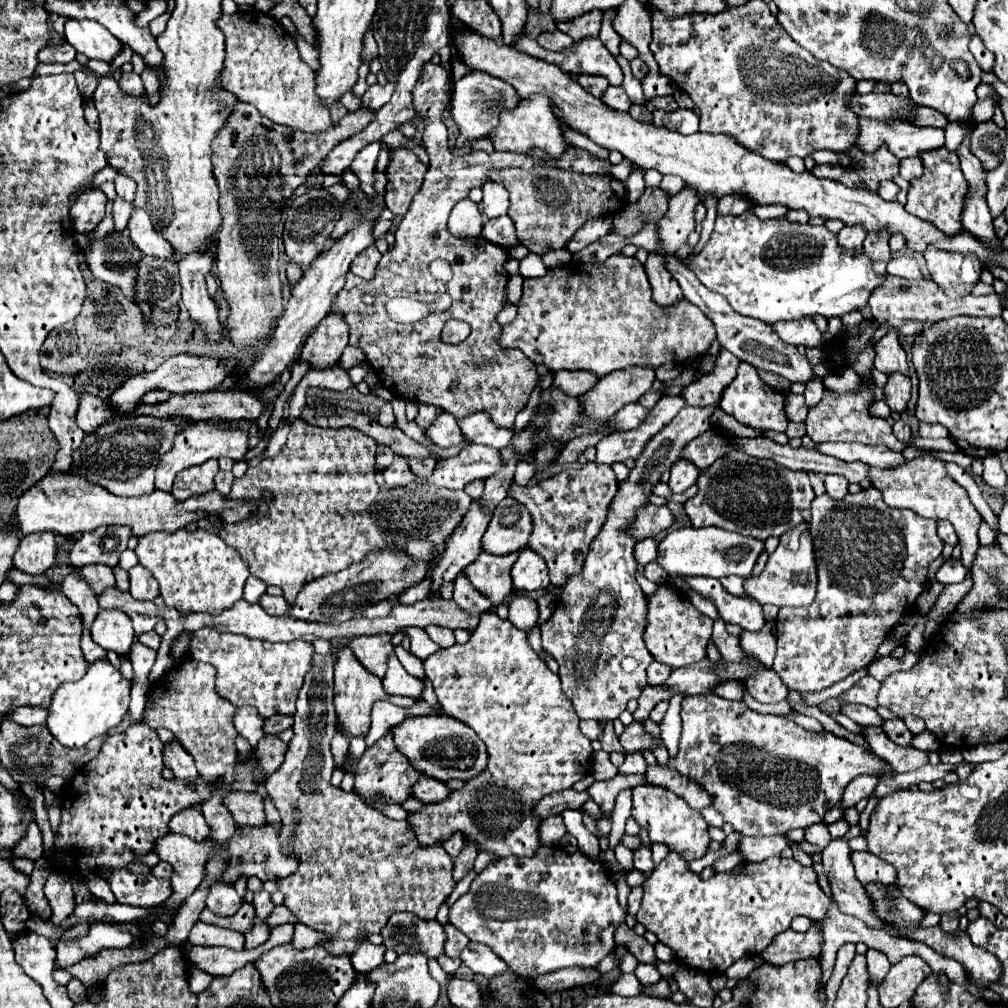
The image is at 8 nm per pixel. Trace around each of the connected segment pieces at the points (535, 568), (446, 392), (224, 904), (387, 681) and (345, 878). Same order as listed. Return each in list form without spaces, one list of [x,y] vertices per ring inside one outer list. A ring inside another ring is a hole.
[[[523,547],[519,551],[519,557],[511,569],[511,577],[513,577],[515,589],[521,589],[521,591],[537,591],[549,585],[545,561],[529,547]]]
[[[425,63],[421,77],[413,89],[413,105],[417,117],[423,119],[423,145],[429,155],[429,171],[425,175],[425,183],[417,197],[413,199],[409,211],[397,227],[397,243],[391,251],[381,257],[377,265],[377,273],[371,281],[365,281],[353,273],[347,273],[347,283],[339,291],[331,313],[343,313],[345,323],[349,325],[349,345],[363,349],[369,365],[379,375],[385,389],[389,389],[395,397],[437,405],[451,413],[457,421],[473,415],[487,413],[491,423],[497,427],[515,429],[515,417],[523,411],[535,381],[537,371],[535,365],[517,349],[503,349],[499,345],[501,325],[497,323],[499,311],[505,307],[505,293],[509,273],[503,269],[509,259],[509,251],[501,245],[493,245],[483,237],[459,239],[453,237],[447,229],[449,209],[467,197],[471,187],[485,183],[487,169],[505,169],[505,167],[533,167],[537,163],[555,165],[561,169],[573,169],[581,173],[609,173],[611,163],[597,161],[585,149],[573,147],[561,163],[553,163],[545,159],[541,151],[525,153],[509,153],[509,151],[475,151],[469,155],[453,155],[447,147],[447,127],[441,121],[441,113],[445,109],[445,83],[449,71],[443,65]],[[433,259],[445,259],[451,263],[453,279],[449,283],[441,283],[431,277],[429,263]],[[369,293],[375,297],[373,305],[363,305],[361,295]],[[449,293],[453,303],[445,313],[431,313],[417,323],[403,325],[389,319],[385,311],[387,299],[393,297],[411,297],[423,303],[433,301],[437,295]],[[461,319],[471,325],[471,335],[457,343],[449,345],[441,341],[441,329],[445,321]]]
[[[213,883],[211,885],[209,897],[207,897],[207,909],[213,911],[215,915],[221,915],[221,917],[235,915],[237,909],[241,907],[241,903],[243,901],[231,883]]]
[[[389,657],[389,669],[383,679],[383,689],[389,695],[407,695],[413,699],[421,699],[425,691],[425,683],[417,677],[411,677],[397,657]]]
[[[333,649],[329,655],[313,655],[315,667],[309,675],[305,675],[305,687],[301,687],[301,695],[297,697],[293,723],[295,737],[289,743],[283,765],[265,781],[265,791],[283,819],[279,835],[281,847],[285,853],[293,851],[299,859],[299,867],[293,875],[275,879],[277,889],[285,895],[283,905],[299,919],[299,923],[327,935],[327,939],[319,943],[325,951],[333,955],[353,955],[363,937],[379,933],[393,913],[413,911],[421,919],[435,919],[439,905],[447,901],[457,883],[453,879],[453,859],[441,843],[429,847],[419,845],[409,823],[389,819],[381,811],[367,805],[357,793],[347,793],[341,787],[331,785],[331,773],[335,767],[327,763],[325,751],[329,751],[331,737],[337,731],[337,715],[333,707],[335,653],[337,651]]]

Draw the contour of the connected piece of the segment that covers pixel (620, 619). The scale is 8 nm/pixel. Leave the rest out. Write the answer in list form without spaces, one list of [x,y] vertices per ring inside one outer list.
[[[717,403],[711,407],[683,407],[671,423],[647,441],[645,451],[639,453],[633,469],[629,469],[629,477],[619,483],[609,505],[607,521],[589,545],[581,571],[559,587],[561,593],[555,599],[553,615],[541,627],[543,649],[559,663],[563,693],[573,703],[579,719],[617,719],[619,713],[625,711],[627,701],[637,699],[647,685],[647,667],[653,661],[643,641],[647,627],[647,595],[635,579],[637,559],[633,551],[637,541],[627,531],[637,511],[649,503],[661,475],[681,459],[683,447],[709,429],[709,417],[715,409]]]

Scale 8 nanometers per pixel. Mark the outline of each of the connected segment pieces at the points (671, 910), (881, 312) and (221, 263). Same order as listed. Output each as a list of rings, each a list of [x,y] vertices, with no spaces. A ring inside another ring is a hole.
[[[671,851],[645,879],[645,897],[637,913],[637,921],[655,933],[657,939],[667,945],[681,965],[701,969],[705,973],[723,973],[731,963],[743,955],[759,955],[777,933],[789,929],[791,919],[805,915],[811,921],[821,921],[831,905],[831,899],[823,893],[817,883],[817,873],[813,867],[803,867],[795,859],[769,857],[761,863],[739,863],[731,871],[715,873],[711,879],[701,879],[693,873],[677,851]]]
[[[887,275],[885,283],[877,289],[871,291],[869,297],[869,307],[873,313],[873,319],[881,325],[883,321],[889,321],[889,327],[897,329],[905,319],[919,319],[919,321],[941,321],[941,319],[949,319],[955,315],[973,315],[973,317],[999,317],[1001,315],[1001,297],[997,293],[993,295],[983,295],[983,297],[975,297],[975,295],[967,295],[965,299],[949,299],[945,297],[937,285],[929,279],[903,279],[903,277],[895,277],[895,275]]]
[[[237,103],[229,123],[225,123],[221,135],[213,141],[213,175],[217,175],[221,187],[219,211],[223,215],[217,241],[217,271],[221,291],[229,305],[229,339],[237,347],[255,347],[267,341],[275,321],[285,311],[279,277],[279,245],[283,237],[281,217],[287,199],[337,143],[363,131],[373,119],[375,111],[361,107],[347,113],[333,131],[325,131],[325,135],[305,135],[291,127],[271,123],[249,103]]]

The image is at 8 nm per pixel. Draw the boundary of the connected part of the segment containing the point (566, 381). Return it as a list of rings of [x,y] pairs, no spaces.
[[[553,371],[553,385],[565,395],[585,393],[597,379],[597,375],[589,375],[585,371]]]

